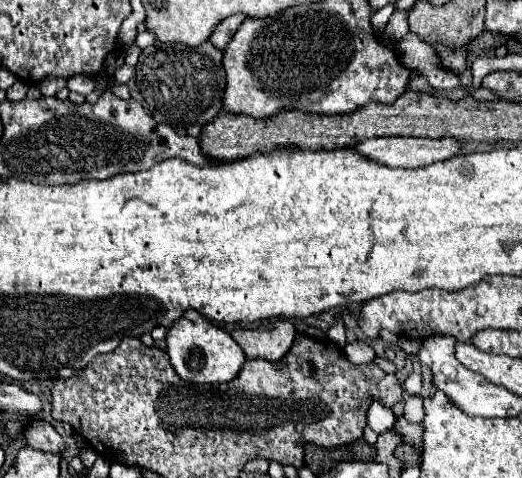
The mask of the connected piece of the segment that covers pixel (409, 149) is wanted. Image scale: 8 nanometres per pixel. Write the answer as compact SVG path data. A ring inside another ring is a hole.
M382 137L362 141L356 149L388 167L426 167L438 161L446 161L462 151L462 141L446 139L422 139L422 137Z

